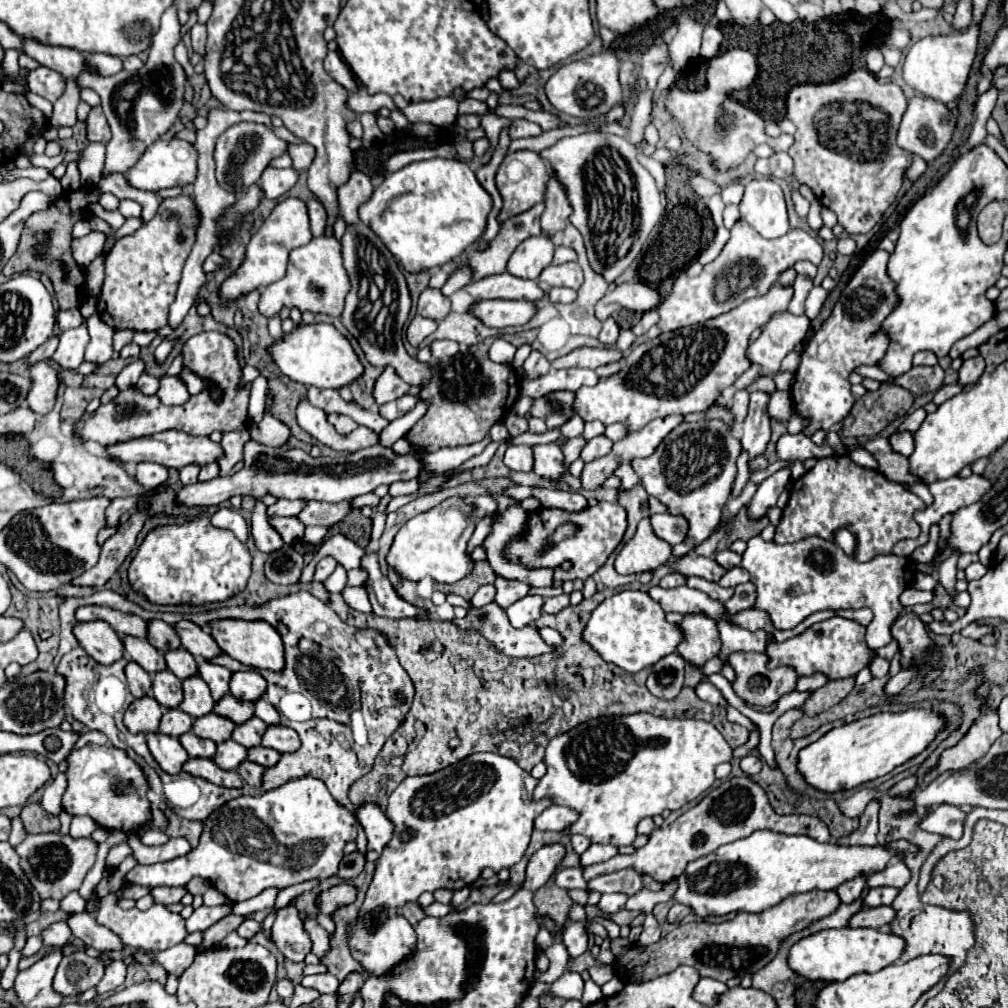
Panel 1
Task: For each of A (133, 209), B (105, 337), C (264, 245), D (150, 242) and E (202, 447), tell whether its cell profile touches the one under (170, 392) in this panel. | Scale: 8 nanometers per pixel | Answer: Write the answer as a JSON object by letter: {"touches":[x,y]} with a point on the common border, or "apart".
{"A":"apart","B":"apart","C":"apart","D":"apart","E":"apart"}

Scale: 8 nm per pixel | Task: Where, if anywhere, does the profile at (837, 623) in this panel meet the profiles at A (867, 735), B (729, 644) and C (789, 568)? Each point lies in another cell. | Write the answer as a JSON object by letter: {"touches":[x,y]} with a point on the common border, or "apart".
{"A":"apart","B":{"touches":[766,644]},"C":{"touches":[865,639]}}

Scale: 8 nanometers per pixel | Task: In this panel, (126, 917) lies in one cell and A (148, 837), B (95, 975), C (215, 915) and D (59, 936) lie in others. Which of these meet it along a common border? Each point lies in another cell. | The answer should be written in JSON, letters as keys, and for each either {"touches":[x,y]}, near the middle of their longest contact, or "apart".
{"A":"apart","B":"apart","C":{"touches":[185,927]},"D":"apart"}

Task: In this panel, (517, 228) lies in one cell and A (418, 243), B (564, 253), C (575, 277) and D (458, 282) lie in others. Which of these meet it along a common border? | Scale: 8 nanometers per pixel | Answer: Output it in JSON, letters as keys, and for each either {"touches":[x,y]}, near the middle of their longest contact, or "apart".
{"A":{"touches":[467,250]},"B":"apart","C":"apart","D":{"touches":[468,267]}}

